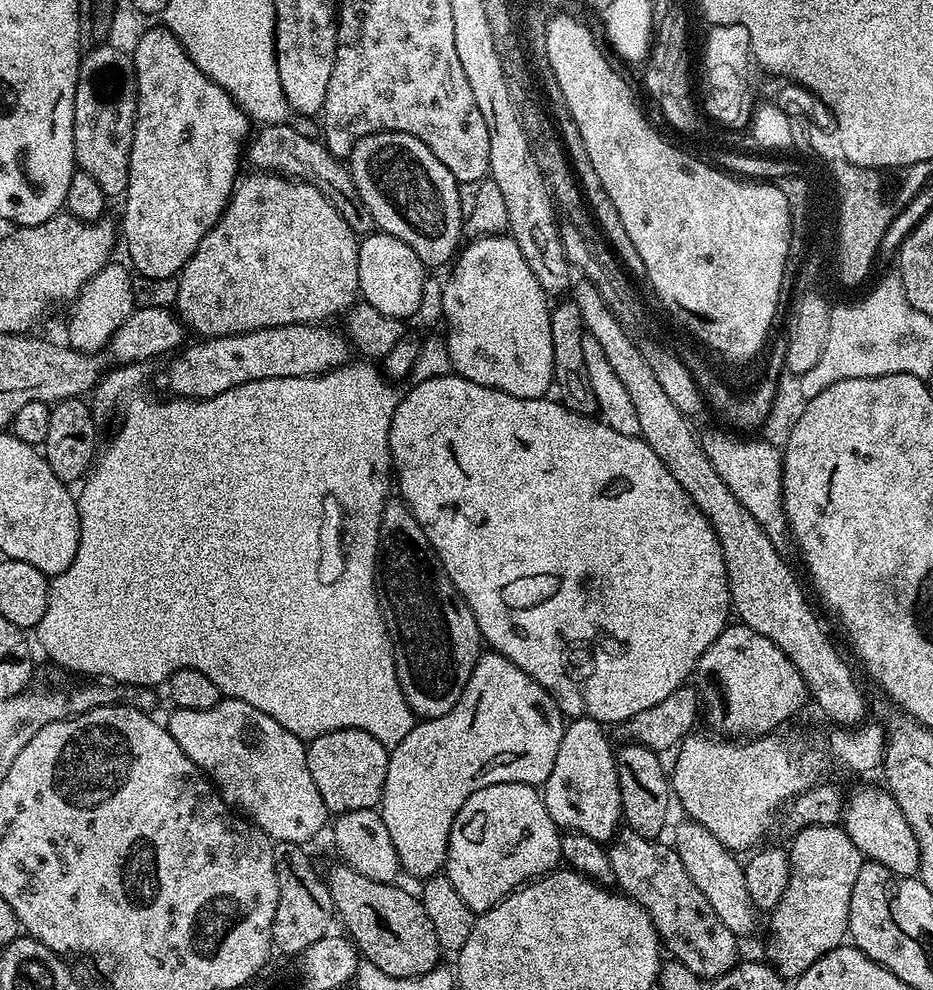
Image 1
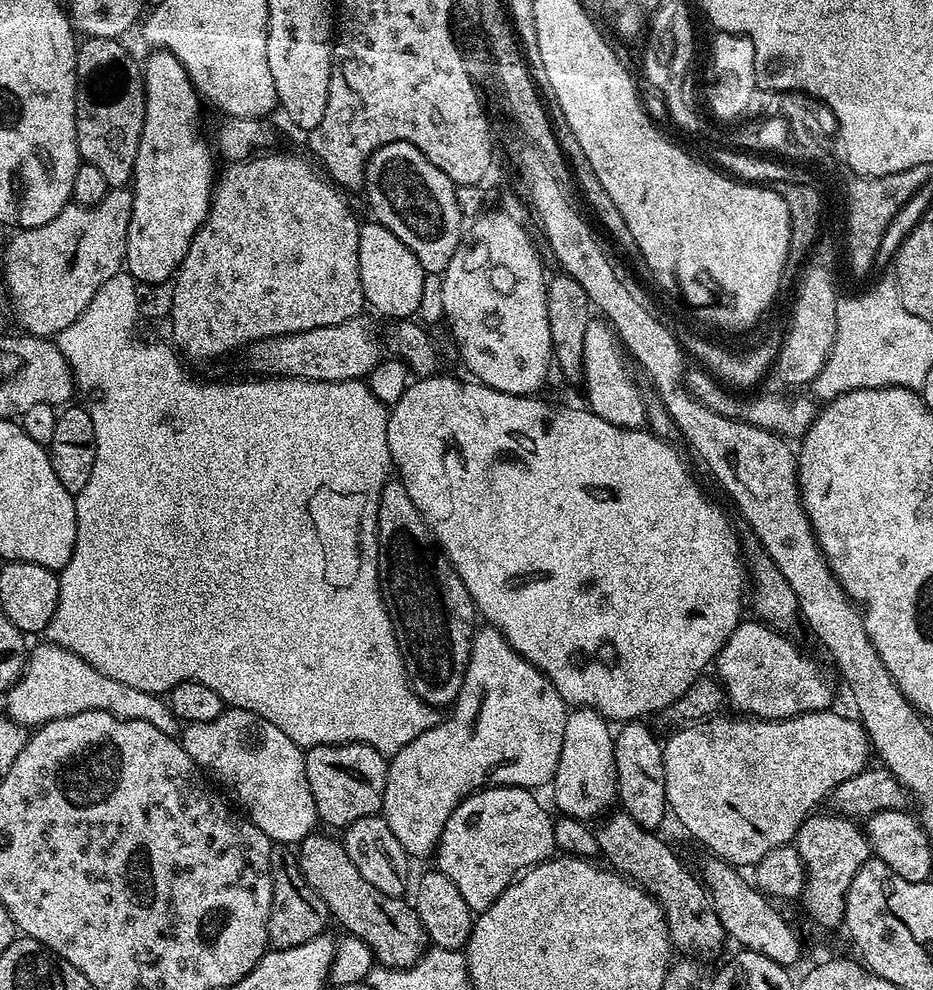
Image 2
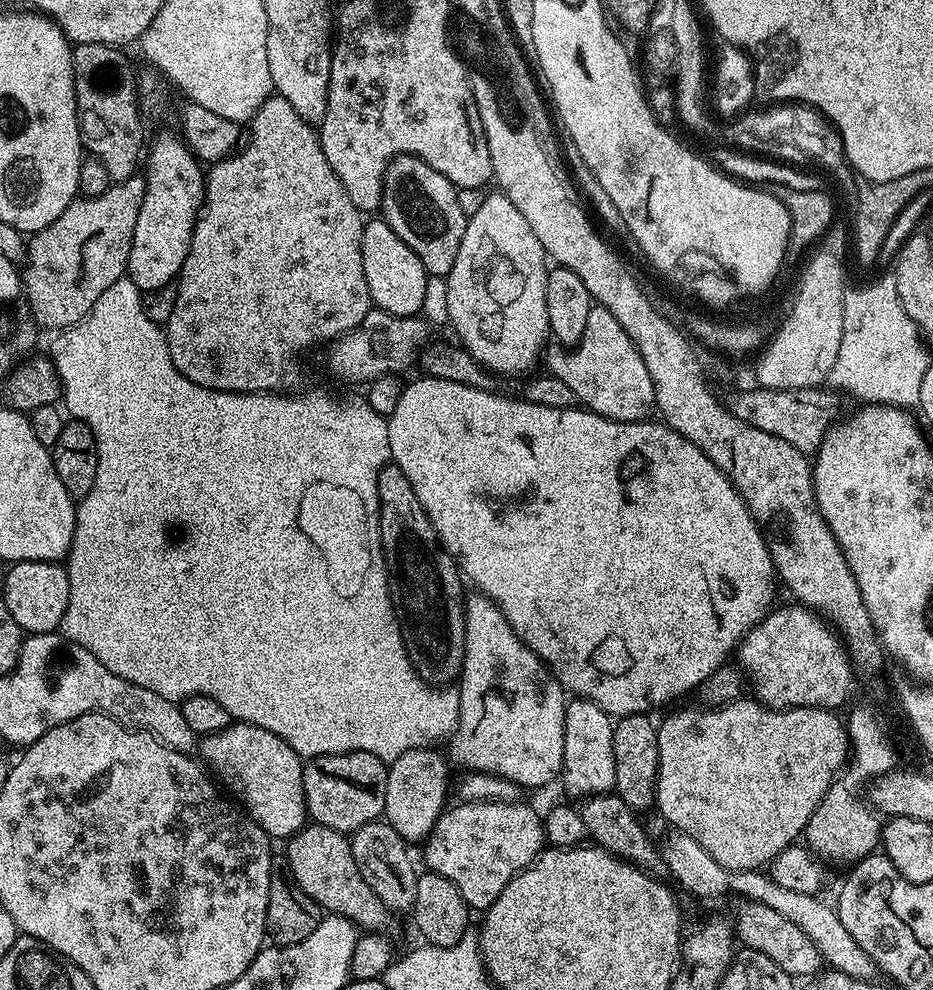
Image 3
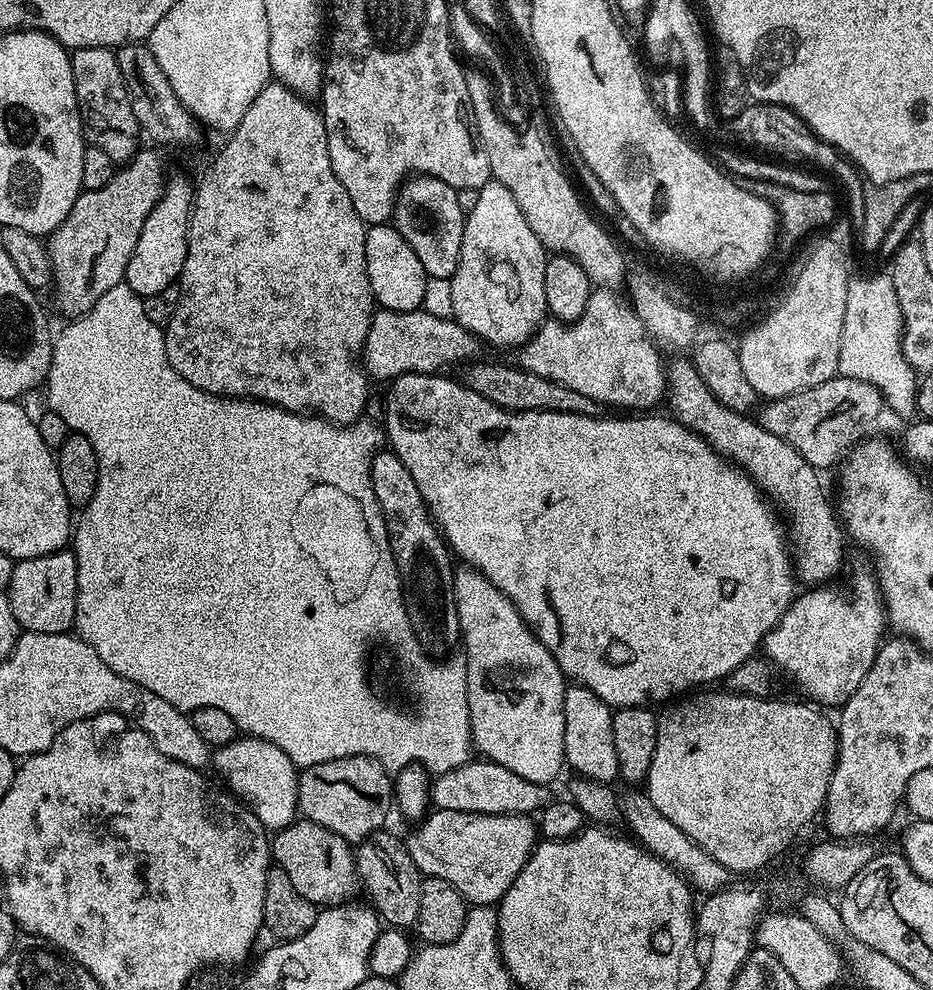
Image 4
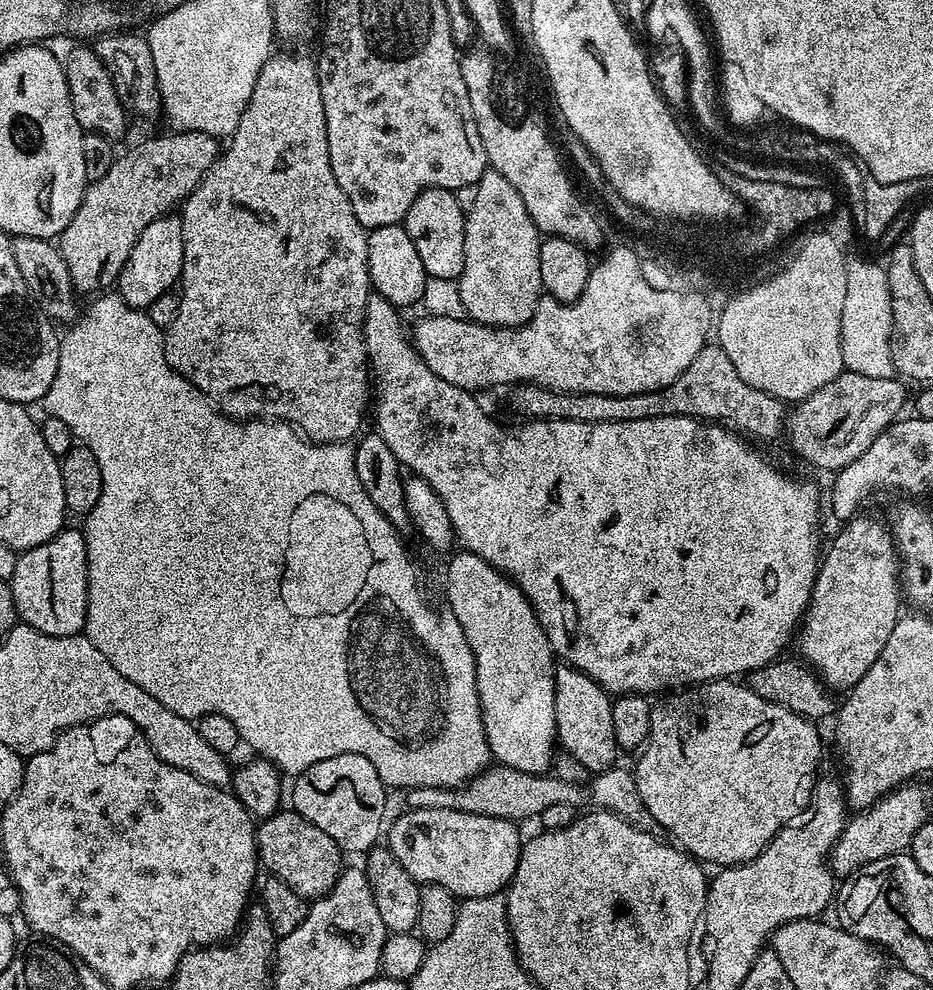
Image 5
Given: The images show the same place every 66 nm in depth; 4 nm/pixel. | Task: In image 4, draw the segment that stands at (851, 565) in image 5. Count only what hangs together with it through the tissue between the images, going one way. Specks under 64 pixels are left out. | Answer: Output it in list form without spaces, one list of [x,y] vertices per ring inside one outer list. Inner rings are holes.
[[[871,571],[854,573],[852,589],[849,592],[839,592],[832,587],[836,586],[816,586],[811,590],[804,590],[801,596],[799,593],[779,622],[772,627],[770,634],[766,634],[762,652],[773,669],[780,671],[781,668],[796,683],[797,690],[804,695],[801,697],[825,709],[836,710],[845,704],[850,694],[854,694],[854,690],[858,690],[858,686],[862,686],[862,678],[866,678],[876,652],[880,649],[882,637],[885,635],[884,628],[886,632],[886,613],[880,586]]]

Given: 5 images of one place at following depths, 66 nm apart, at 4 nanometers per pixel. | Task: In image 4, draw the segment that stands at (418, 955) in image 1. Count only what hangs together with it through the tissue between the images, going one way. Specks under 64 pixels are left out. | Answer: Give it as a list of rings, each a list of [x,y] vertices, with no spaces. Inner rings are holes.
[[[297,818],[290,826],[279,829],[270,840],[270,856],[294,885],[302,898],[317,906],[331,906],[347,901],[358,888],[356,857],[353,845],[334,830],[318,826],[313,820]]]

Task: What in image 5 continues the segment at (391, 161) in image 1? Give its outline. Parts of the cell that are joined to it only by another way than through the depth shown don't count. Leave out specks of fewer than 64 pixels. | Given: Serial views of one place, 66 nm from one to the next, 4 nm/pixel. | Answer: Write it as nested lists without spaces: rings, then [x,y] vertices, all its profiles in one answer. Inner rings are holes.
[[[426,188],[414,198],[410,210],[403,218],[406,234],[418,249],[422,266],[434,278],[459,281],[464,265],[464,217],[465,212],[458,206],[455,191],[447,188]]]

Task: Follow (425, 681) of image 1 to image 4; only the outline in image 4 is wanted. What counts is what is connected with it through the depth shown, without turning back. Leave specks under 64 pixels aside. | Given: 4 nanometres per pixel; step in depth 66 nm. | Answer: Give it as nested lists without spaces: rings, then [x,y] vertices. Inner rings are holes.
[[[391,450],[380,452],[370,460],[370,487],[373,501],[384,516],[390,550],[394,554],[396,569],[400,575],[400,590],[404,594],[404,605],[421,645],[444,648],[461,639],[460,619],[454,602],[453,557],[424,505],[422,494],[410,475],[410,470]]]

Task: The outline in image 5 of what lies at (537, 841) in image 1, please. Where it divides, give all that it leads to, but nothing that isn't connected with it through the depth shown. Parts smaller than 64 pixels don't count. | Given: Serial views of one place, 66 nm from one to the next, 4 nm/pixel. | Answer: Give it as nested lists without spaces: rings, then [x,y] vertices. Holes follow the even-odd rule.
[[[454,809],[404,810],[404,813],[387,829],[386,847],[401,863],[402,869],[410,874],[419,885],[437,884],[446,886],[460,900],[481,900],[487,896],[503,893],[516,873],[522,847],[522,835],[515,823],[500,817],[486,817],[482,814],[462,813]]]

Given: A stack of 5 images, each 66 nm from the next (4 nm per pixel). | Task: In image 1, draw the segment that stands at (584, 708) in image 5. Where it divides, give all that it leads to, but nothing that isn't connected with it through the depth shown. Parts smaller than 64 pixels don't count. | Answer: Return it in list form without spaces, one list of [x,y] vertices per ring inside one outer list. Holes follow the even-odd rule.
[[[588,716],[567,721],[554,770],[550,770],[550,778],[542,785],[542,795],[546,810],[550,818],[554,818],[557,828],[608,842],[621,827],[622,813],[614,744],[608,741],[603,731],[607,732],[600,721]]]

